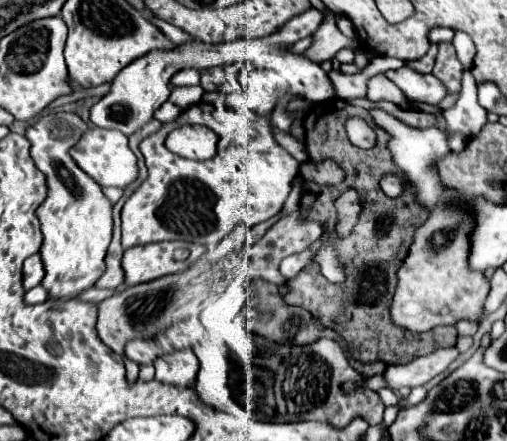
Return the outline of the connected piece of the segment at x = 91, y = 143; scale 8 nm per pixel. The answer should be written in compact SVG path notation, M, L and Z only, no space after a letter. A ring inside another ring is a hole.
M92 127L90 131L82 133L80 141L70 149L70 157L84 173L88 173L102 187L126 187L138 177L136 155L130 151L128 139L120 131Z

